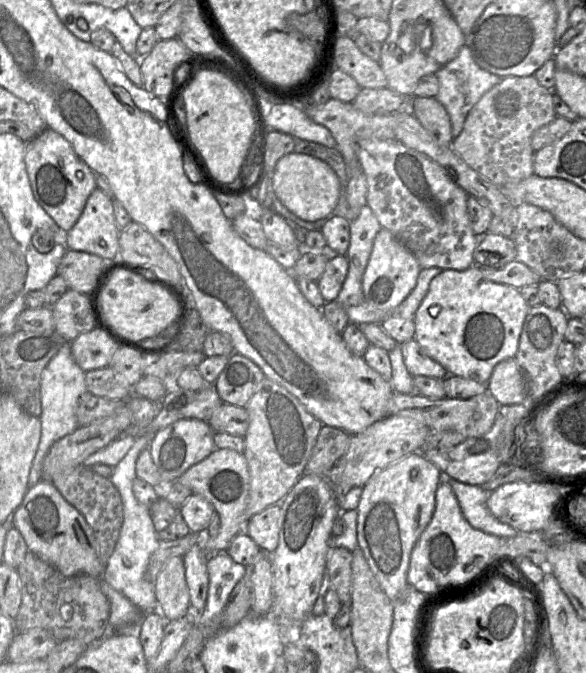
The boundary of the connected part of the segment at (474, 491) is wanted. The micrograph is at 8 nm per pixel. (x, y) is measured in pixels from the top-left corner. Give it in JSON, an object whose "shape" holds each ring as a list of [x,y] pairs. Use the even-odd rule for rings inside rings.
{"shape":[[[443,473],[442,482],[449,483],[465,519],[473,528],[500,537],[514,537],[518,534],[512,526],[491,514],[487,507],[489,493],[481,486],[459,482]]]}

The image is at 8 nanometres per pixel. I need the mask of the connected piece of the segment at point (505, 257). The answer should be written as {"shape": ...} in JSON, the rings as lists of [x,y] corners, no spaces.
{"shape":[[[487,232],[478,238],[474,250],[474,263],[477,266],[500,268],[513,261],[516,257],[516,247],[510,237]]]}

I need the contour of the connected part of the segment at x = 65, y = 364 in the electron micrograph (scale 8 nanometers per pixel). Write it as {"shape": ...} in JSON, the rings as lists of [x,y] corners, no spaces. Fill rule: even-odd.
{"shape":[[[67,342],[50,360],[41,374],[41,437],[29,474],[29,488],[43,479],[43,462],[52,445],[79,427],[76,417],[76,407],[80,396],[86,391],[85,371],[75,362],[72,356],[71,342]]]}

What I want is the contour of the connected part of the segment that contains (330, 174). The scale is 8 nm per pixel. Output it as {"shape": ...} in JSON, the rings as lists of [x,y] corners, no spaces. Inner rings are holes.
{"shape":[[[290,153],[277,162],[272,187],[281,204],[307,222],[318,221],[330,214],[340,197],[340,183],[334,171],[325,162],[304,154]]]}

